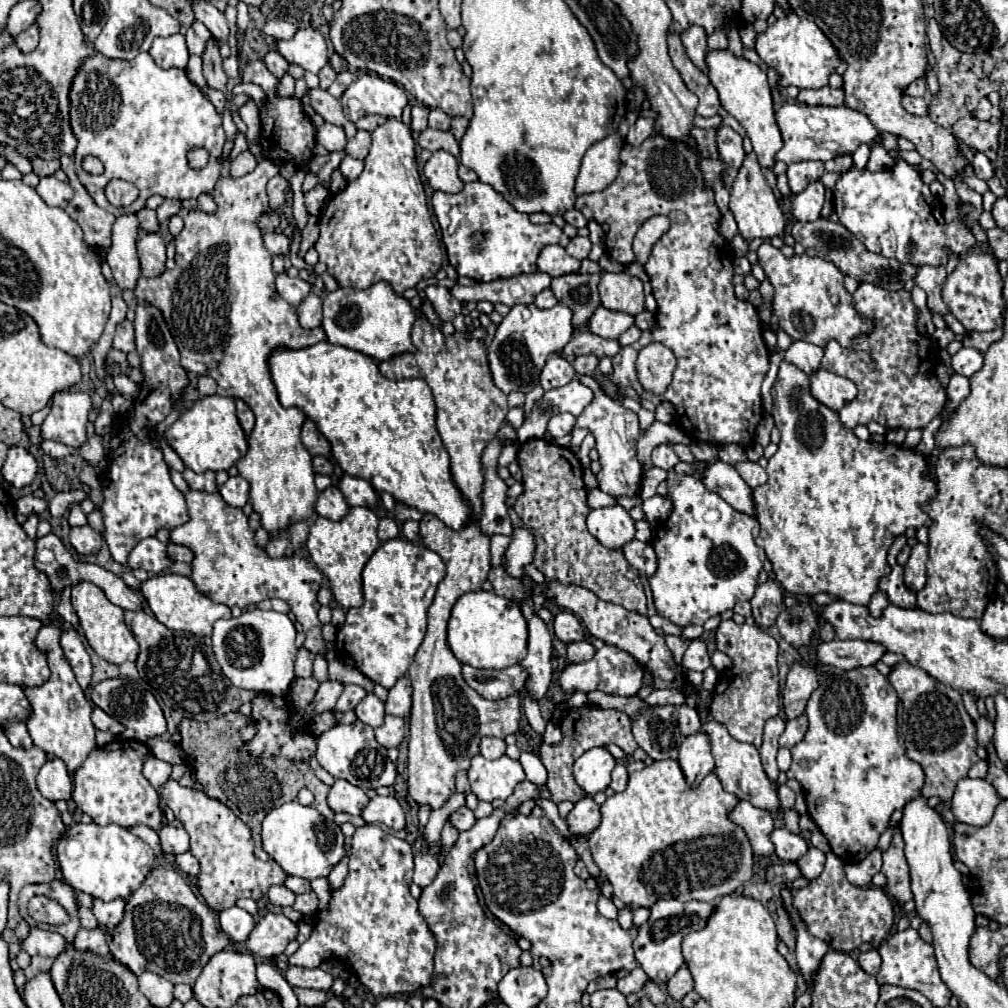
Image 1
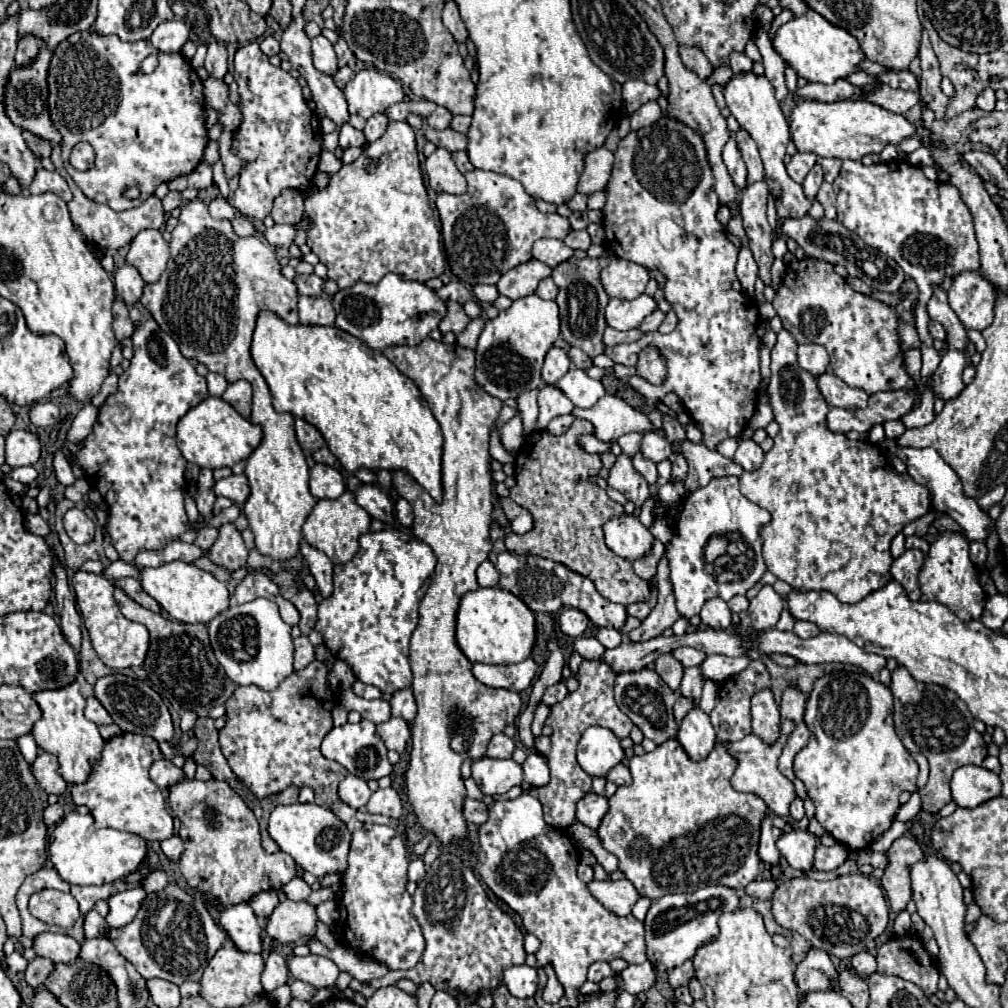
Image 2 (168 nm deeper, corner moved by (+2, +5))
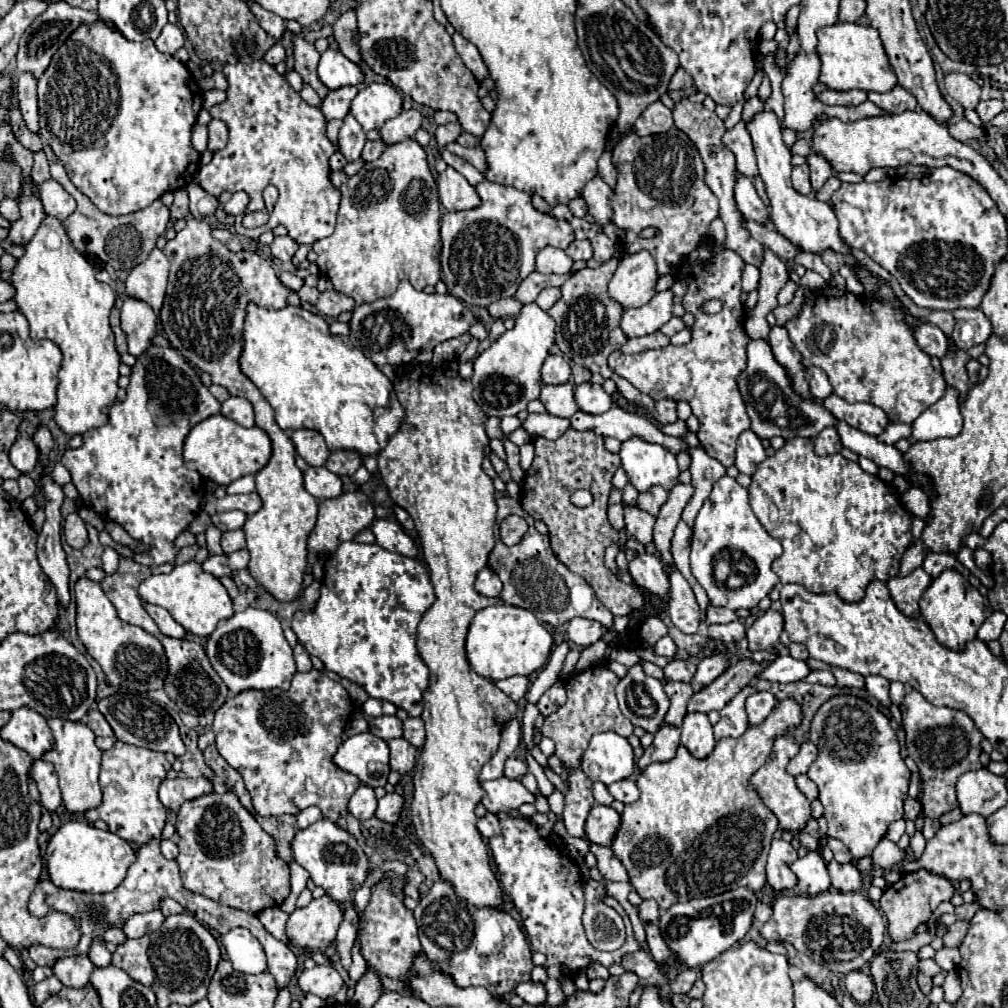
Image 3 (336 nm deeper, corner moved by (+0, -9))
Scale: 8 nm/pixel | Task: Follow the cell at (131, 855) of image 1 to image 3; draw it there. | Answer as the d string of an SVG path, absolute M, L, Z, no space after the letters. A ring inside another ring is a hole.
M69 822L63 824L47 844L45 852L45 866L49 878L55 886L67 890L81 890L81 892L111 892L115 890L127 874L127 868L135 860L135 852L127 840L115 836L113 832L99 830L87 822Z

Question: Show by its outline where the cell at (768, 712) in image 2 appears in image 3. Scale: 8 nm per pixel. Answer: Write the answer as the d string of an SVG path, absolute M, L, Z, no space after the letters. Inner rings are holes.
M753 692L745 702L749 722L751 724L761 724L771 714L775 704L777 704L777 700L771 692Z

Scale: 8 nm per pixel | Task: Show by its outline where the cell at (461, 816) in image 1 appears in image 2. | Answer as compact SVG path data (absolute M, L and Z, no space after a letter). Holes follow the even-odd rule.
M465 798L465 804L463 804L463 816L465 816L465 822L469 824L485 824L487 822L487 806L479 800L471 800L471 798Z

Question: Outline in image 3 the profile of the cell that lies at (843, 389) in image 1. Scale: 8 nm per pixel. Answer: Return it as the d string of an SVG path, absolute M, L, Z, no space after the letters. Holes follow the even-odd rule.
M831 394L827 400L823 400L823 406L837 420L843 420L849 426L853 426L865 434L871 434L871 436L879 436L889 424L887 414L879 406L873 406L873 404L863 404L863 402L851 404L851 402L843 400L841 396Z

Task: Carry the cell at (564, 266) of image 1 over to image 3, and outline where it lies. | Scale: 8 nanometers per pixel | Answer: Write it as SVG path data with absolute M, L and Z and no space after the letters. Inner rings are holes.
M547 246L537 254L537 272L541 274L567 274L571 272L573 260L559 248Z

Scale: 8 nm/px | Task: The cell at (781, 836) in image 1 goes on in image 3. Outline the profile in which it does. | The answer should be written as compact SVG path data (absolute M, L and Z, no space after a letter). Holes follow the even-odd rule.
M809 852L807 856L799 858L797 862L791 864L791 870L795 872L795 876L799 878L797 888L803 894L815 896L819 892L825 892L831 888L831 878L827 872L827 864L821 858L819 852Z

